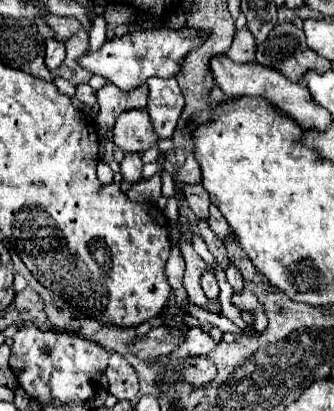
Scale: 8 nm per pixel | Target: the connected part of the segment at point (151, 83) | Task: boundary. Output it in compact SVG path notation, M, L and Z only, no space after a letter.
M175 77L147 79L149 101L147 111L150 115L159 139L171 139L181 111L183 111L183 95Z

